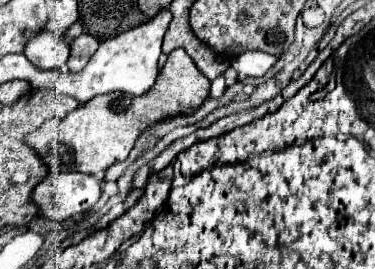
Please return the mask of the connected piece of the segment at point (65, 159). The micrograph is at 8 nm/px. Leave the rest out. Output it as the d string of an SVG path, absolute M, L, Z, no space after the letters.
M173 50L155 86L143 96L129 96L125 92L113 92L97 96L67 114L55 128L53 118L41 128L27 136L27 144L37 150L37 154L49 164L53 172L81 172L81 174L101 174L109 166L123 162L137 138L153 128L155 124L173 118L193 114L209 96L211 82L195 66L185 50Z

